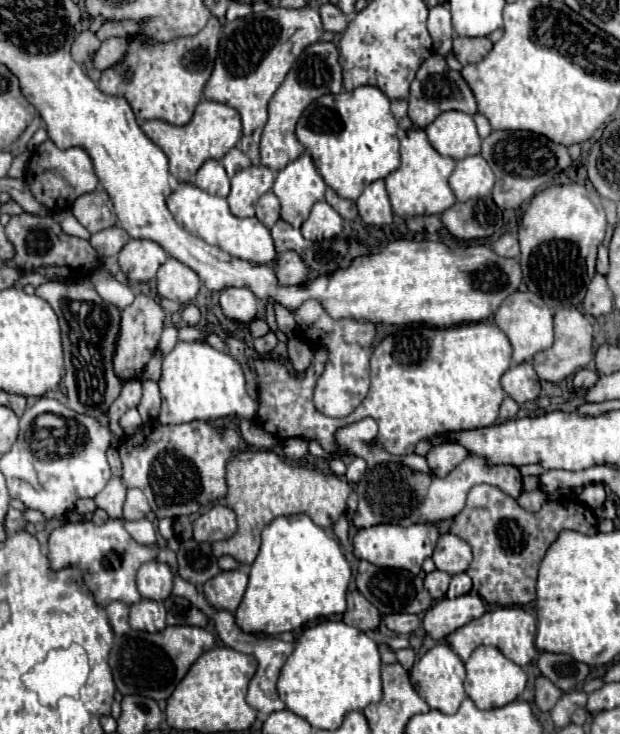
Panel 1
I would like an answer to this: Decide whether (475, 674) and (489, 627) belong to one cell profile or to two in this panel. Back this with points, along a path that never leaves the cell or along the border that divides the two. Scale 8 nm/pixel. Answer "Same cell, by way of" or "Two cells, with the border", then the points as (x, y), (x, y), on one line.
Two cells, with the border (465, 663), (478, 646), (486, 645), (498, 648), (506, 658), (512, 660), (514, 664), (523, 667)

